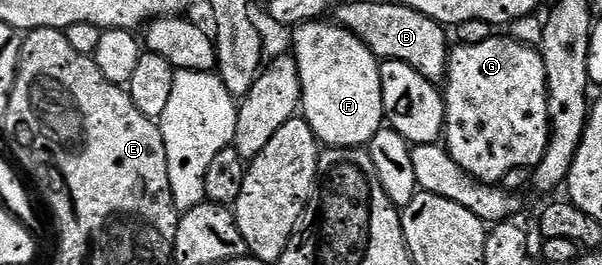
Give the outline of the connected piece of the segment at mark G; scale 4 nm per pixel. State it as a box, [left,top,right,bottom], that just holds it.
[443,36,550,184]

